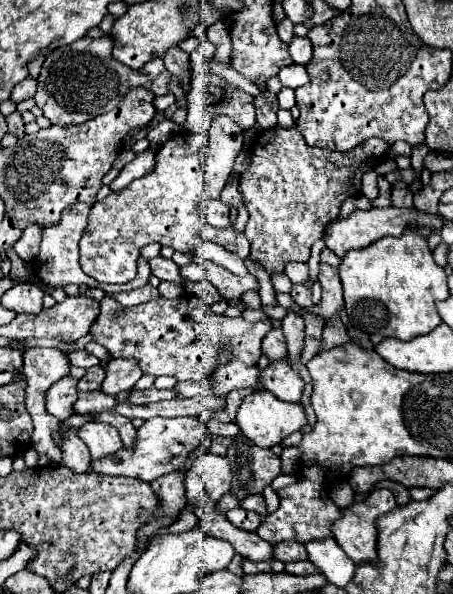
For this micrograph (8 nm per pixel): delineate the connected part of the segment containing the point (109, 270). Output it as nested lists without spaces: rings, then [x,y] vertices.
[[[180,132],[162,144],[156,152],[156,166],[150,174],[132,180],[124,190],[112,192],[104,200],[96,202],[90,210],[88,226],[80,238],[80,266],[82,270],[106,284],[126,284],[134,280],[137,274],[137,260],[140,248],[150,242],[158,242],[162,246],[172,246],[178,252],[190,252],[202,244],[202,228],[204,216],[200,212],[200,202],[204,198],[204,150],[208,146],[208,136]]]

